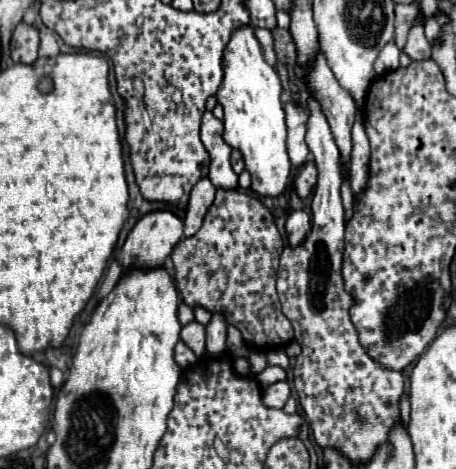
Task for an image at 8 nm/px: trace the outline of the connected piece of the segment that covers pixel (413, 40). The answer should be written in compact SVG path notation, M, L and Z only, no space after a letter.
M419 21L413 23L403 53L405 53L411 61L431 59L431 55L429 55L429 53L431 53L431 45L429 45L429 41L427 41L425 35L423 35L423 23L419 23Z

